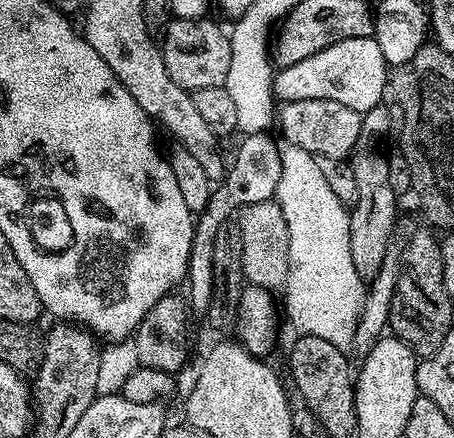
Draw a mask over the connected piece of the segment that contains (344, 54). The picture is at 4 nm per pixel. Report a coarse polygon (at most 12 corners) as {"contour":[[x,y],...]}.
{"contour":[[374,36],[345,38],[276,71],[283,102],[384,103],[389,65]]}

